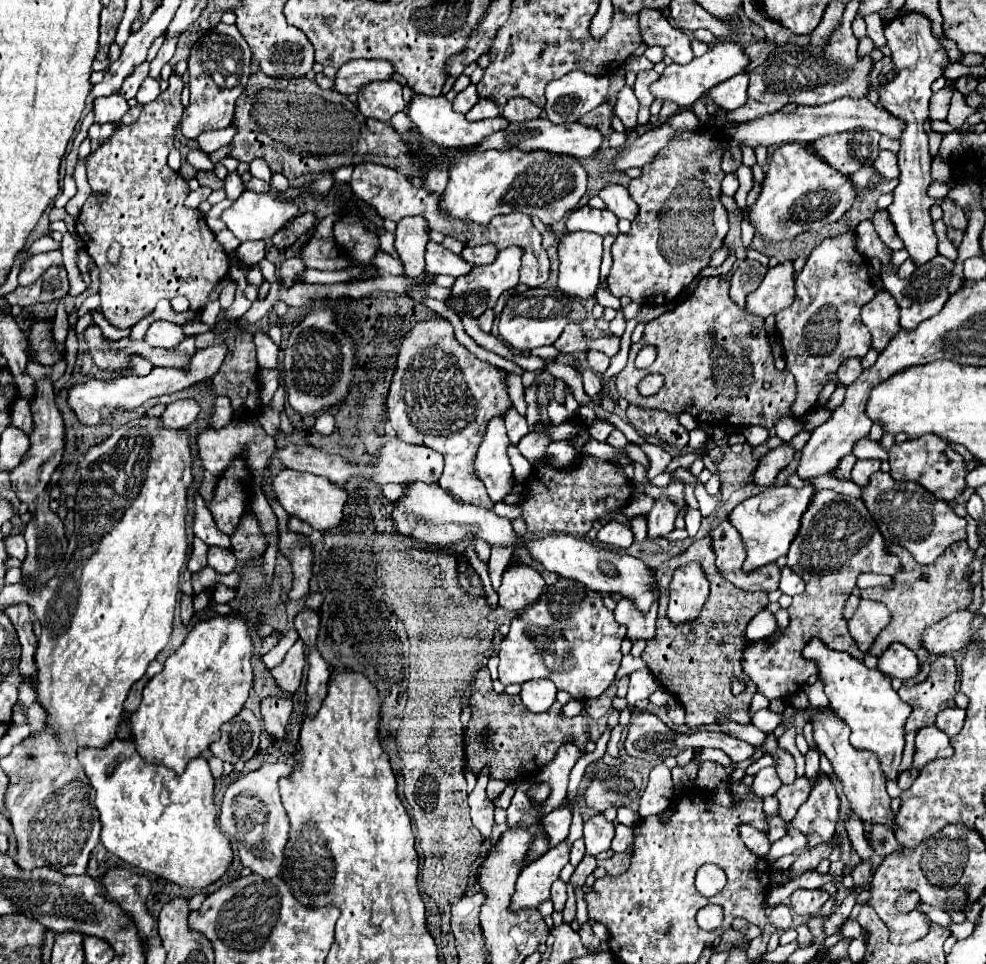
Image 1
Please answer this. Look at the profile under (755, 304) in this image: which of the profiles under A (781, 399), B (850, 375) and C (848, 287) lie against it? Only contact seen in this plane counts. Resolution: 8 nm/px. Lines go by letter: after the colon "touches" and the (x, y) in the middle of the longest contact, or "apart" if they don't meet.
A: touches (754, 314)
B: apart
C: touches (793, 299)

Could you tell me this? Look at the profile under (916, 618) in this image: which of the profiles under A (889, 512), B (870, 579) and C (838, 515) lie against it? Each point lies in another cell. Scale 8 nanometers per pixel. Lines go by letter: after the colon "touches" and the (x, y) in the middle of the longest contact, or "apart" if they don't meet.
A: touches (913, 556)
B: touches (879, 585)
C: touches (894, 555)

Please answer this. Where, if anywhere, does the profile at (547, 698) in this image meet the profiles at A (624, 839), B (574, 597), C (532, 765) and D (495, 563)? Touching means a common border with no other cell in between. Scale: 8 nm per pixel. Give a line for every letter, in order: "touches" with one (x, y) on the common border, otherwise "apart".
A: apart
B: touches (543, 678)
C: touches (530, 710)
D: apart

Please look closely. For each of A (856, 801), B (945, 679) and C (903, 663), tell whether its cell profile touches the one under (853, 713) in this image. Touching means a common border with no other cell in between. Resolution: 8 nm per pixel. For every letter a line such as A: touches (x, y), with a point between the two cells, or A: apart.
A: touches (854, 746)
B: touches (911, 709)
C: touches (883, 673)

